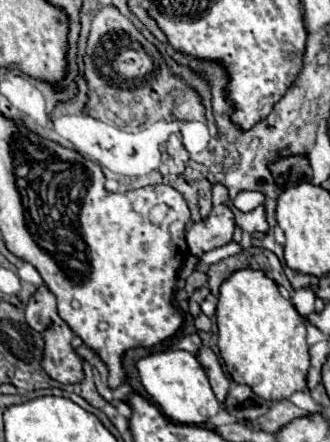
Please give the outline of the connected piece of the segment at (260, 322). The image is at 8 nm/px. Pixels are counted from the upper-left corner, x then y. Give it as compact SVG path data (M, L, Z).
M244 268L244 272L234 272L220 286L216 324L220 336L218 338L220 356L226 364L230 378L236 384L248 384L256 396L268 402L280 402L298 390L308 390L306 374L310 368L310 356L308 356L308 342L306 342L306 322L292 308L292 302L284 300L276 284L272 284L272 280L268 280L262 272L248 272L248 268Z

